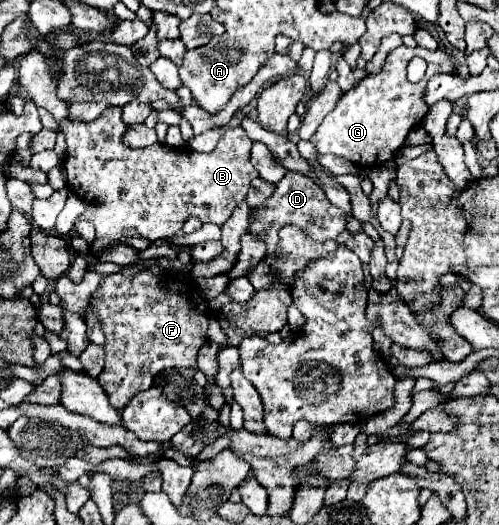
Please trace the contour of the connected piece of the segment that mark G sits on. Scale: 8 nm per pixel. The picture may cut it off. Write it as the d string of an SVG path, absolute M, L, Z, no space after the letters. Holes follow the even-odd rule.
M401 44L399 48L387 54L381 72L367 74L363 80L359 80L349 92L345 92L339 98L335 110L325 116L325 120L313 134L311 142L315 144L319 154L335 154L345 160L351 160L361 168L385 164L389 158L397 154L397 150L405 142L405 134L409 134L409 128L417 126L427 114L429 104L423 100L427 82L435 74L451 74L453 70L455 70L455 62L451 54L447 54L443 48L431 52L421 46L409 48ZM415 56L427 60L427 72L421 82L411 84L407 80L405 68L409 60Z

